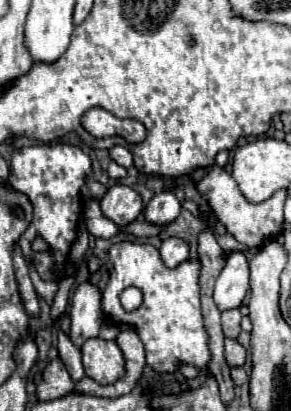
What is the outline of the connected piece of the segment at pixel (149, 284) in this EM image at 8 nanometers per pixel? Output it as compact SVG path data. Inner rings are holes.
M122 241L110 247L108 251L112 261L112 271L108 285L102 295L102 315L112 325L132 325L146 349L146 363L156 375L174 373L178 365L194 365L200 371L206 371L210 365L208 349L208 331L204 325L200 309L200 261L186 259L178 267L166 267L160 259L160 251L150 243ZM126 287L138 287L144 295L142 305L126 313L118 301L118 295Z

